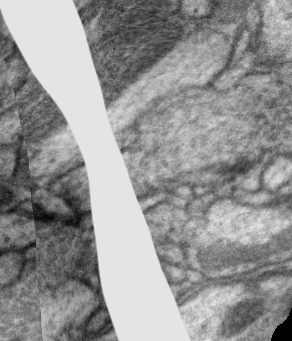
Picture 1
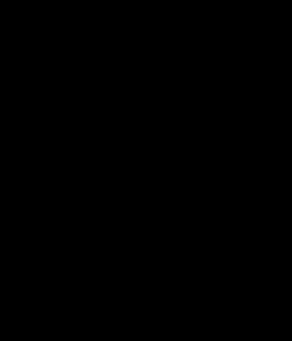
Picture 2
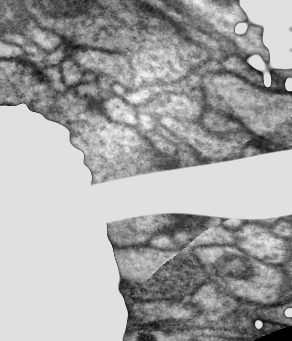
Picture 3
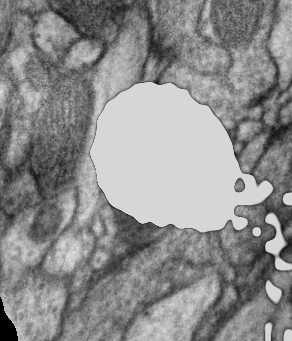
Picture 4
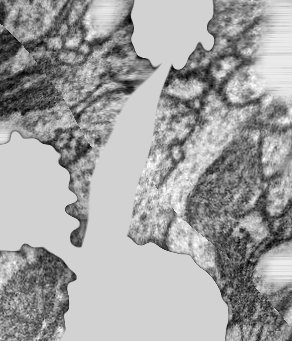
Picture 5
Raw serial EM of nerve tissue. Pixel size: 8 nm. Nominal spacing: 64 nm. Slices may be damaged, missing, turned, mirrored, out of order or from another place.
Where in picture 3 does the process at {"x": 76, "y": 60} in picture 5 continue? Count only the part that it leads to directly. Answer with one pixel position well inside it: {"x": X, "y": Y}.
{"x": 181, "y": 109}

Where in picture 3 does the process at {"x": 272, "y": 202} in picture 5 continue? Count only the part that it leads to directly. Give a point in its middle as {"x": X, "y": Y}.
{"x": 146, "y": 314}

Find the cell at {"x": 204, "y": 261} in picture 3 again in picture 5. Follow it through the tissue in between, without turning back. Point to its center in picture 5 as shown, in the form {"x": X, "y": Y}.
{"x": 291, "y": 103}

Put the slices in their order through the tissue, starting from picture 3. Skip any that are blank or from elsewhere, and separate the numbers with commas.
3, 4, 1, 5

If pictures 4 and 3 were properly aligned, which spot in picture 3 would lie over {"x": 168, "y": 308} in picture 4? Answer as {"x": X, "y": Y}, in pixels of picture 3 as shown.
{"x": 254, "y": 118}

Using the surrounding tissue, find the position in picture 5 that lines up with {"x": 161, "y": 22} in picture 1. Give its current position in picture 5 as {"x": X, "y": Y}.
{"x": 233, "y": 284}

